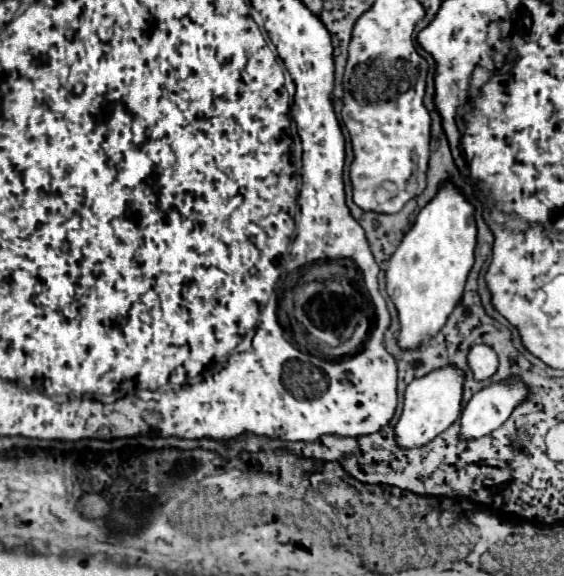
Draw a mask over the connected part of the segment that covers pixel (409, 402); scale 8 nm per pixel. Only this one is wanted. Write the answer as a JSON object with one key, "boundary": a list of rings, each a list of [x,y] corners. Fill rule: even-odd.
{"boundary":[[[447,365],[443,369],[435,369],[427,373],[427,377],[419,377],[409,383],[403,401],[403,413],[399,423],[395,425],[395,439],[401,447],[417,447],[425,445],[443,433],[451,423],[455,423],[461,415],[461,399],[463,399],[465,373],[455,369],[455,365]]]}

